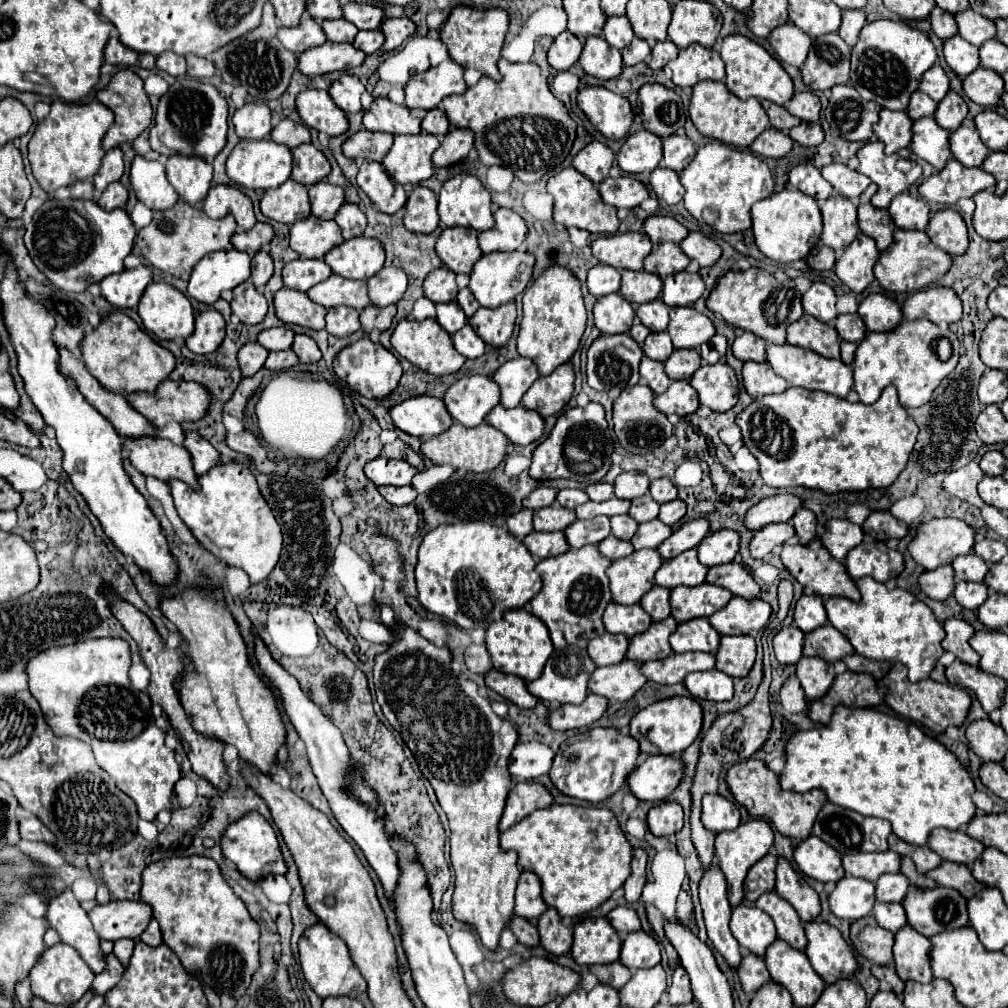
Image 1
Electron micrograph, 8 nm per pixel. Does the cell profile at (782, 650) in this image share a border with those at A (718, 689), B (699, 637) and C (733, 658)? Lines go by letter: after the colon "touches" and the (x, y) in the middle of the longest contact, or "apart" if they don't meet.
A: apart
B: apart
C: apart

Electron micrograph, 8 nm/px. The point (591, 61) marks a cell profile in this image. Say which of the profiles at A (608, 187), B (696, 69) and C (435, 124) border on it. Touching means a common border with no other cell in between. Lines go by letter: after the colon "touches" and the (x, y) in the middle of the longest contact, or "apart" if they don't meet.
A: apart
B: apart
C: apart

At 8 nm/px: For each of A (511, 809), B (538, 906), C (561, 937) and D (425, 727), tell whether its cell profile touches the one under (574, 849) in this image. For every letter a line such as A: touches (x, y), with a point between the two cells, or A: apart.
A: touches (526, 815)
B: touches (540, 884)
C: touches (557, 912)
D: touches (509, 849)

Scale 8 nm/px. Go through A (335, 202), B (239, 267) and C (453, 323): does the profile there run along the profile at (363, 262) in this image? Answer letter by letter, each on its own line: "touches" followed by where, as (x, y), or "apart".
A: apart
B: apart
C: apart

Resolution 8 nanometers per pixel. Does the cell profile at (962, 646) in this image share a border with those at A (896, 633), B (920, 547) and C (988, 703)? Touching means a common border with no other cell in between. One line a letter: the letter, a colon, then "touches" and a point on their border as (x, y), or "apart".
A: touches (942, 638)
B: apart
C: touches (967, 663)

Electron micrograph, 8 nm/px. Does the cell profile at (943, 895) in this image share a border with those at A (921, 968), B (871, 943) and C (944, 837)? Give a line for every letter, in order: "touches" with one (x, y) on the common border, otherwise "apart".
A: touches (919, 931)
B: apart
C: apart

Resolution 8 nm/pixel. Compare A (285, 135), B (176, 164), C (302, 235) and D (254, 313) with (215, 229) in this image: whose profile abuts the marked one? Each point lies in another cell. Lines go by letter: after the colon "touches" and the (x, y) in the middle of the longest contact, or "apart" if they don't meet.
A: apart
B: touches (189, 203)
C: apart
D: apart

